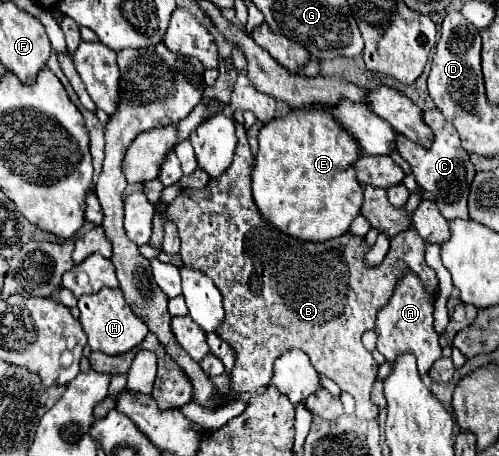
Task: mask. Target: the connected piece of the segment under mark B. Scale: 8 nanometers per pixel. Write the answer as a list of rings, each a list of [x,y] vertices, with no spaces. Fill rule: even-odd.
[[[235,121],[235,127],[237,127],[237,149],[235,149],[235,159],[231,167],[219,179],[211,179],[203,189],[183,189],[175,197],[175,201],[167,207],[165,213],[157,211],[153,217],[153,235],[149,245],[161,251],[163,227],[165,223],[173,223],[181,237],[183,265],[207,275],[223,295],[223,307],[225,307],[227,319],[217,333],[237,351],[237,361],[229,381],[227,403],[235,401],[235,397],[241,393],[247,393],[247,391],[253,393],[259,387],[269,385],[273,375],[273,361],[277,359],[277,355],[289,349],[301,349],[309,355],[313,367],[319,373],[335,381],[341,387],[341,391],[347,391],[353,395],[357,403],[355,415],[359,419],[375,419],[379,409],[371,403],[369,395],[375,383],[377,363],[371,357],[371,353],[363,347],[361,335],[373,329],[377,309],[387,305],[389,297],[393,295],[395,281],[401,277],[403,269],[409,267],[415,273],[419,273],[421,281],[431,291],[437,287],[437,275],[425,263],[425,243],[423,239],[419,239],[419,233],[415,229],[409,229],[391,241],[391,249],[379,267],[367,267],[363,263],[367,249],[361,237],[351,237],[349,233],[345,233],[325,243],[305,243],[289,235],[283,235],[273,225],[261,219],[251,199],[251,169],[255,165],[255,159],[249,151],[247,129],[237,121]]]

